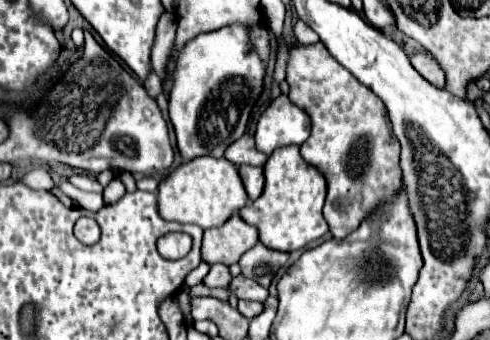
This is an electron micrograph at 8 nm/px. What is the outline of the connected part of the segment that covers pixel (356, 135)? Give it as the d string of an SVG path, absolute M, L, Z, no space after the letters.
M291 42L287 82L291 102L307 108L311 116L311 136L301 144L301 156L327 178L323 216L333 238L343 240L375 206L399 190L399 140L391 132L383 100L329 56L323 42Z

